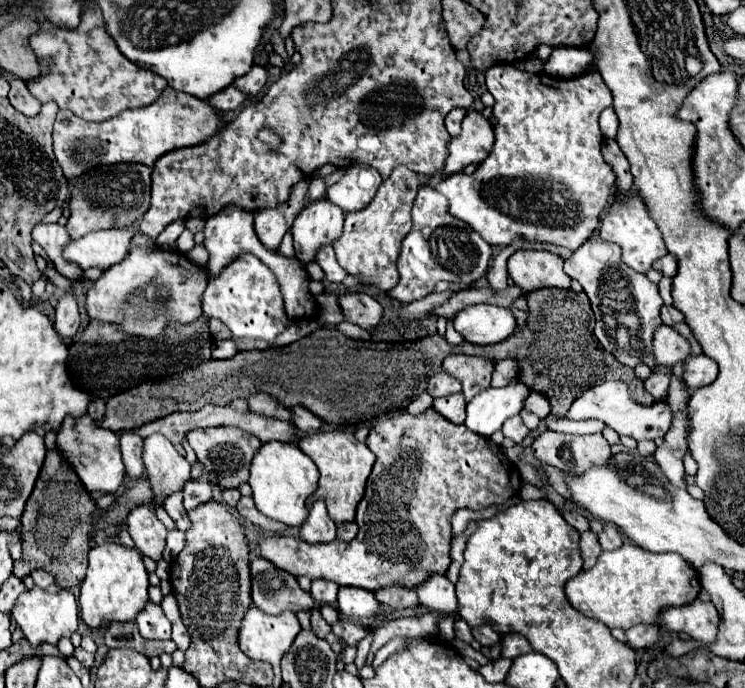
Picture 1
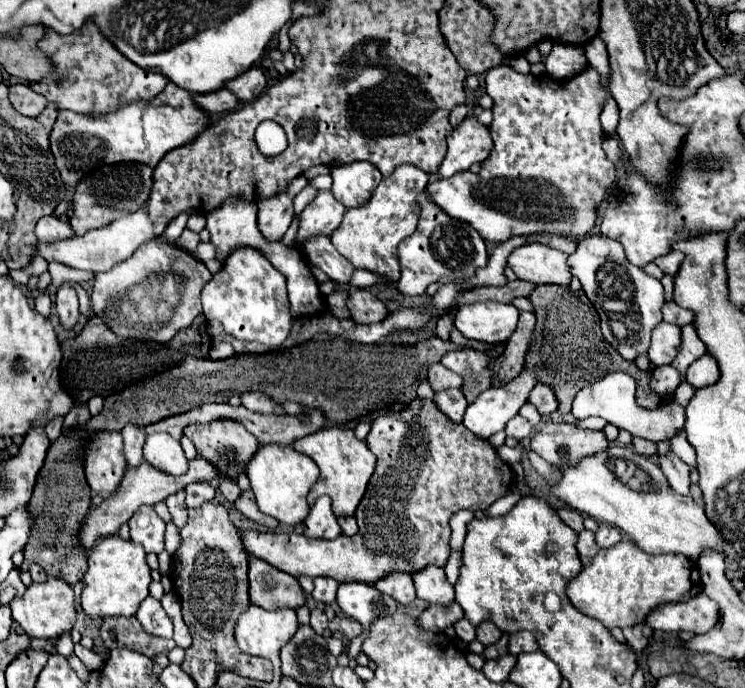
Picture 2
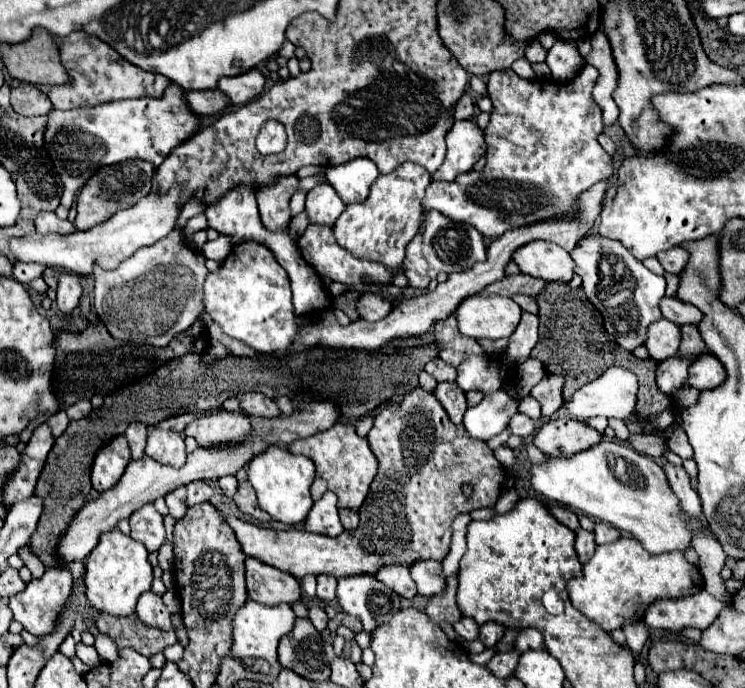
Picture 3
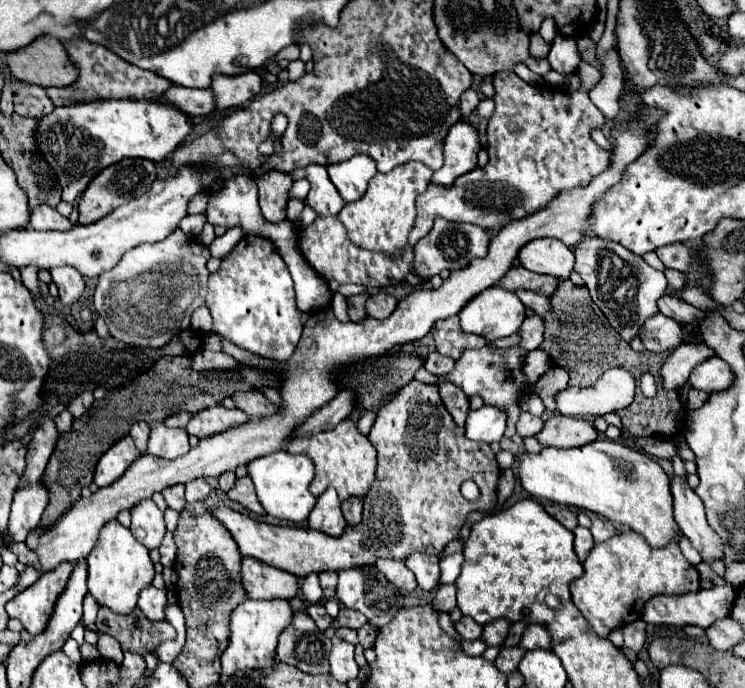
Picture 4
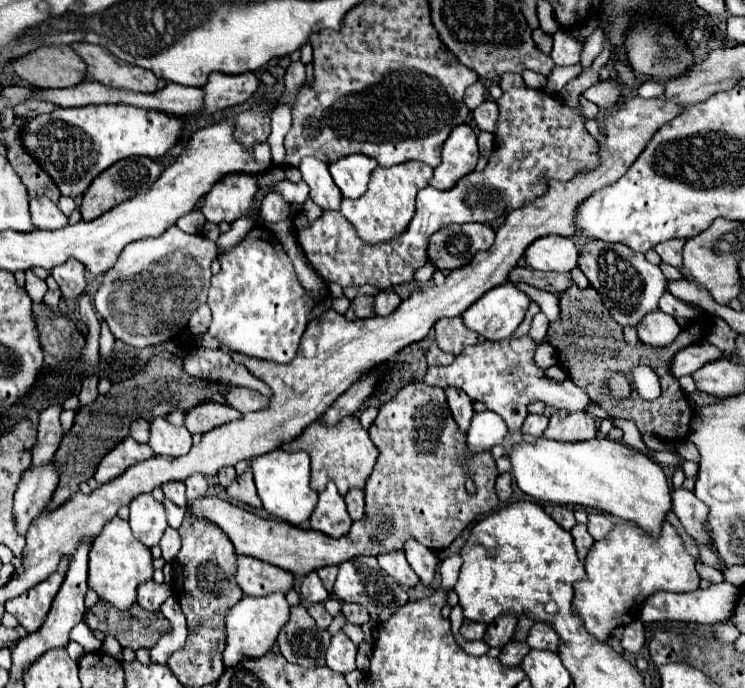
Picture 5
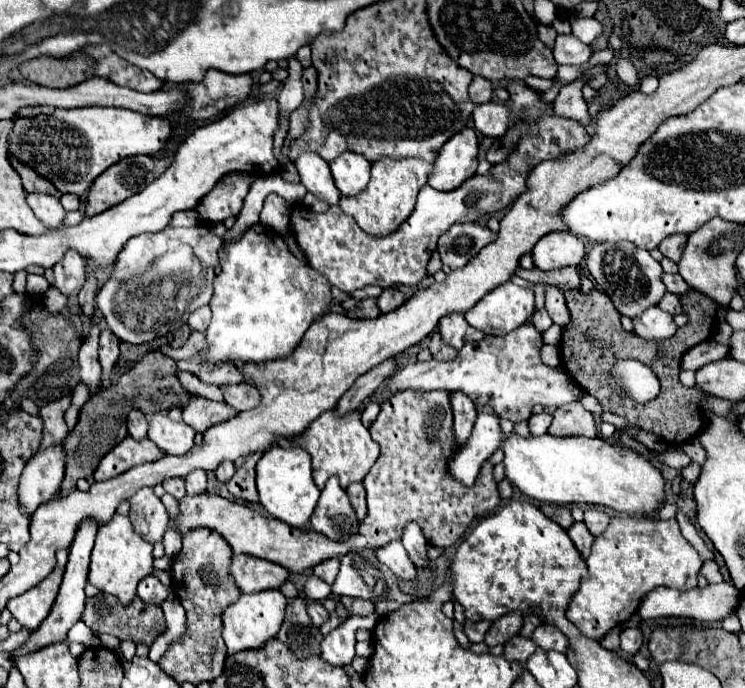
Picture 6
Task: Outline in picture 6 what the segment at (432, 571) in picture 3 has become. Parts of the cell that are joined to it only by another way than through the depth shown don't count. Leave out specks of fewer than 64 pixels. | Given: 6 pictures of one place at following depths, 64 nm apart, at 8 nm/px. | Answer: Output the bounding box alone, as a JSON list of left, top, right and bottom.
[402,522,426,566]

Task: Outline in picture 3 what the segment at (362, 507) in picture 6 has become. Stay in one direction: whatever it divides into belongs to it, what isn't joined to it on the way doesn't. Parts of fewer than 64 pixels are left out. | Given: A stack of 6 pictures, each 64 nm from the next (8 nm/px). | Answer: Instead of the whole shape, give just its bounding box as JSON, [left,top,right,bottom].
[340,508,360,530]

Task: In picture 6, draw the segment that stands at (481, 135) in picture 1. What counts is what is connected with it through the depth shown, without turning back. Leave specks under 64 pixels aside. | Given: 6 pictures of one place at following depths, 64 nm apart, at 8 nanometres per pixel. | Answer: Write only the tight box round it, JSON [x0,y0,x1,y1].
[428,128,478,190]

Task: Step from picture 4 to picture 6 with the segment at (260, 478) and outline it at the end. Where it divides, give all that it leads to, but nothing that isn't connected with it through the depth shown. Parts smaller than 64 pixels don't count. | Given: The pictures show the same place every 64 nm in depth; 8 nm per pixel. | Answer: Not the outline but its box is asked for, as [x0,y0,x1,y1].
[256,446,320,528]

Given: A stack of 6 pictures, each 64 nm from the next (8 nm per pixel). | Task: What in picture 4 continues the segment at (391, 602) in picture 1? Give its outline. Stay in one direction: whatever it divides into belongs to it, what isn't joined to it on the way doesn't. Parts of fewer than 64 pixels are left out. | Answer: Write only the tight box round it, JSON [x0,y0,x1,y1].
[376,558,416,592]

